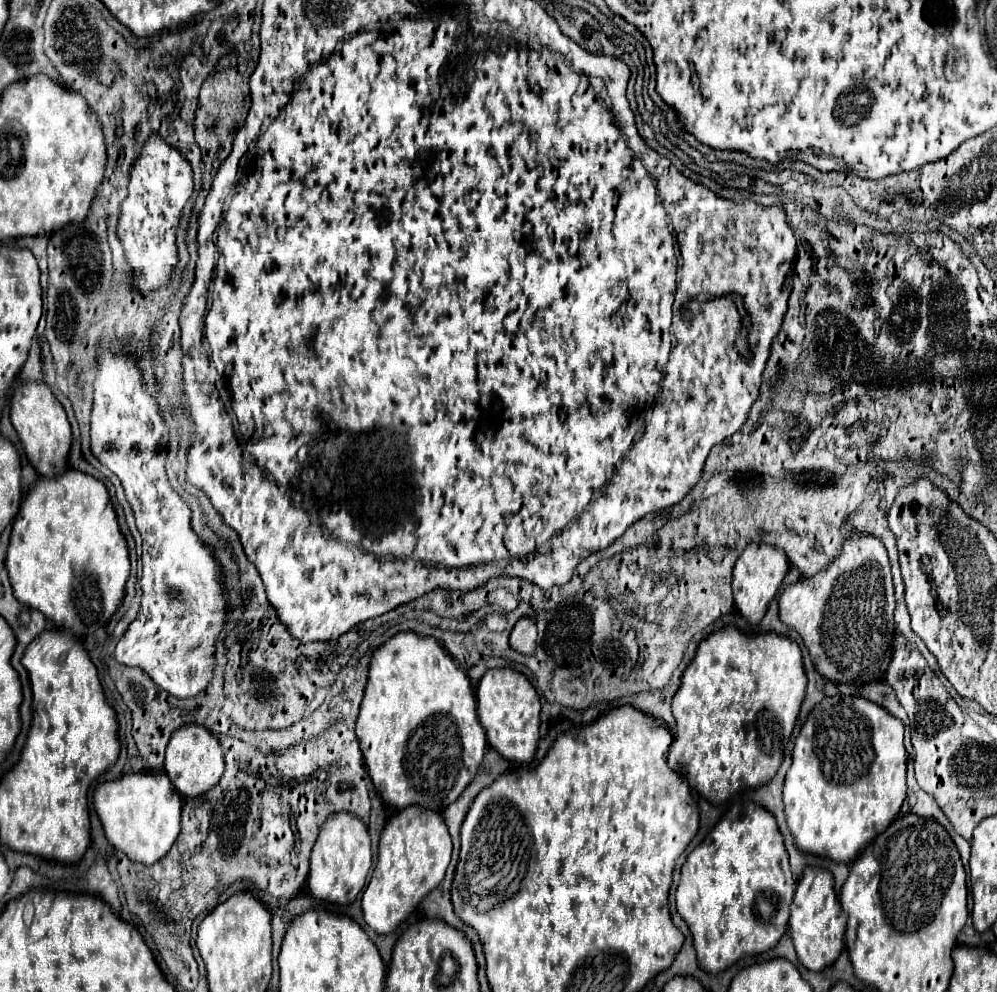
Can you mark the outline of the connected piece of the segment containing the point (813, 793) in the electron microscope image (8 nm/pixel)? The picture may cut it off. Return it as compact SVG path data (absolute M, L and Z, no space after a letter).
M827 697L807 717L783 787L787 825L799 851L851 863L901 809L905 799L903 723L861 697Z

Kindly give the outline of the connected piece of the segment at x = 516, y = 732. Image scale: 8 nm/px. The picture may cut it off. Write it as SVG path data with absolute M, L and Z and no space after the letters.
M489 669L477 687L477 717L485 727L489 745L509 761L531 763L539 743L541 701L525 675L513 669Z

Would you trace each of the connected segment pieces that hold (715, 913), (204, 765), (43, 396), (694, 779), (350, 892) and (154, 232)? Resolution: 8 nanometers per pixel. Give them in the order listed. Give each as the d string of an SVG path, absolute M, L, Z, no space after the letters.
M753 802L730 810L687 857L675 895L677 911L693 935L699 967L711 975L745 955L773 949L787 931L789 905L797 889L775 817Z
M183 725L177 731L173 731L165 753L165 773L181 795L197 797L209 791L219 783L223 769L225 769L223 749L217 737L211 735L203 725Z
M43 381L25 383L13 393L11 421L31 465L37 469L39 475L55 477L67 469L67 455L71 449L71 425L63 405L55 399L51 389Z
M735 627L711 633L701 641L673 697L671 709L677 721L677 733L669 747L669 767L687 777L687 783L713 805L723 803L727 799L723 795L737 793L741 787L761 787L769 783L783 761L783 749L793 733L805 687L807 675L801 649L795 641L777 633L749 637Z
M331 815L331 819L323 825L323 831L319 833L319 839L311 851L311 871L307 879L307 889L315 899L337 905L349 905L363 889L371 865L373 855L367 825L359 823L359 819L351 819L351 815Z
M153 135L135 163L129 181L129 195L121 205L119 239L125 247L125 257L133 269L133 287L141 293L165 287L177 263L175 235L183 205L193 193L193 171L189 163L169 143Z

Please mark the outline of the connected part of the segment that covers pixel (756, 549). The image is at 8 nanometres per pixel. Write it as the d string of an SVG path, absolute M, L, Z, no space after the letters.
M749 543L745 547L733 569L733 601L739 615L747 623L757 625L765 617L767 607L775 597L775 593L779 591L779 585L787 571L789 571L789 559L787 555L783 555L783 551L763 543Z

